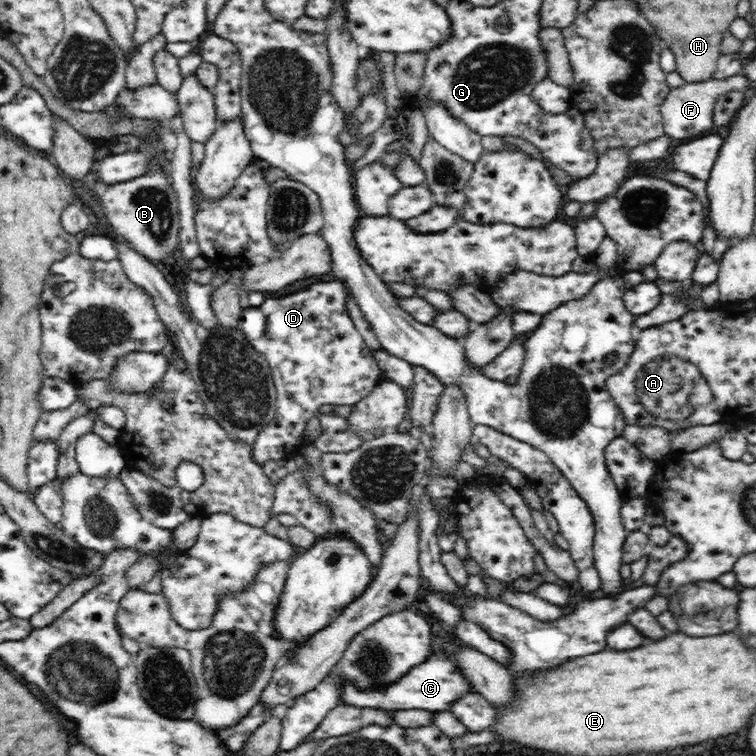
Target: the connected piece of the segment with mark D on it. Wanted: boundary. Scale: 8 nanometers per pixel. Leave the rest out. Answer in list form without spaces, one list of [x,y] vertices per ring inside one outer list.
[[[334,279],[314,283],[308,290],[294,292],[284,298],[268,298],[260,306],[243,309],[238,329],[244,333],[246,340],[254,345],[256,351],[266,355],[277,392],[274,420],[264,425],[251,446],[255,463],[263,466],[270,460],[278,461],[280,456],[284,456],[285,451],[301,446],[306,438],[304,428],[310,418],[318,416],[317,410],[322,404],[354,404],[362,400],[373,388],[381,370],[373,355],[374,350],[365,343],[364,337],[348,315],[348,293],[346,286]]]

